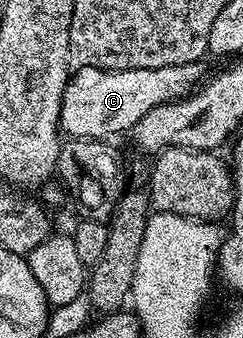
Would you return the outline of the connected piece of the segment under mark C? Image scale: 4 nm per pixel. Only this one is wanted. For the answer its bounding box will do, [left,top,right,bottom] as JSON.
[61,63,202,140]

